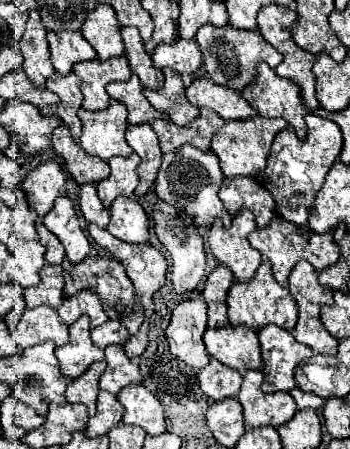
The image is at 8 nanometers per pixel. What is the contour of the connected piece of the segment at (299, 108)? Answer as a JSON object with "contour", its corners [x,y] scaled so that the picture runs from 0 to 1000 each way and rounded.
{"contour":[[[760,140],[731,145],[731,171],[691,212],[754,261],[811,261],[846,287],[851,310],[874,310],[869,256],[880,252],[863,207],[840,180],[806,176]]]}

